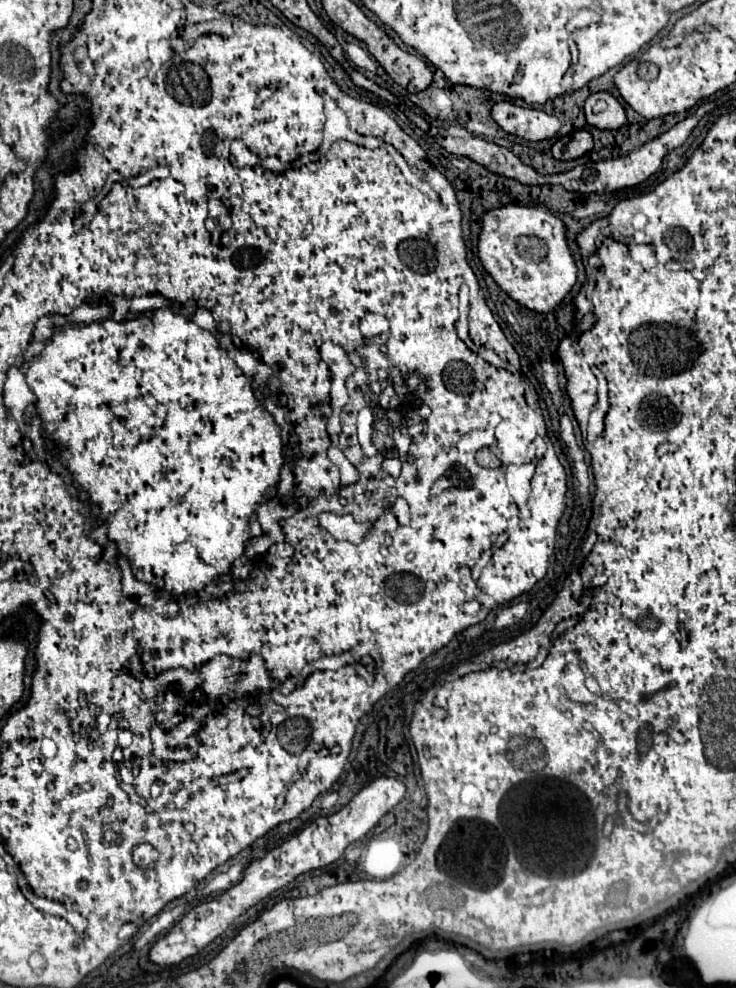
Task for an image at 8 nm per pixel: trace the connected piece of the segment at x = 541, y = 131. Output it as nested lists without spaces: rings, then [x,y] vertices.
[[[496,102],[492,106],[492,118],[504,132],[530,142],[552,138],[560,130],[560,120],[556,116],[514,102]]]

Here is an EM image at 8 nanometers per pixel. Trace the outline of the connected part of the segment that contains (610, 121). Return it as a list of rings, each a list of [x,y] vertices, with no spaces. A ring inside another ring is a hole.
[[[594,92],[590,94],[590,98],[584,104],[584,112],[586,112],[586,122],[590,126],[602,128],[602,130],[618,130],[624,122],[626,122],[626,112],[622,108],[622,104],[608,92]],[[598,100],[604,100],[608,104],[608,108],[604,112],[594,114],[594,104]]]

